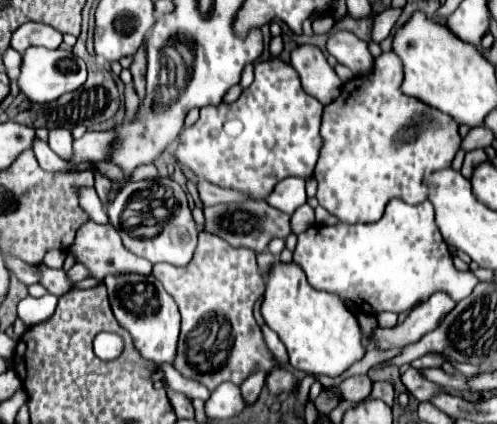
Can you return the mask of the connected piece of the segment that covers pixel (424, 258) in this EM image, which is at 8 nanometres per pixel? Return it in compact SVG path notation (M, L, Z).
M393 198L383 218L373 224L311 226L299 234L293 262L305 270L313 288L351 300L371 316L381 312L407 312L415 302L427 300L437 290L449 292L449 296L459 302L479 284L479 278L471 270L459 272L453 266L429 200L411 206Z

